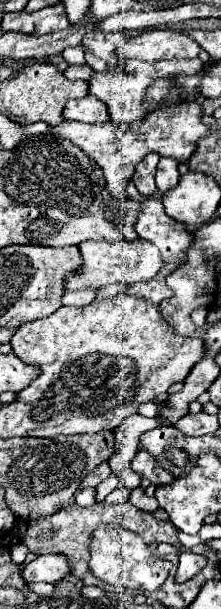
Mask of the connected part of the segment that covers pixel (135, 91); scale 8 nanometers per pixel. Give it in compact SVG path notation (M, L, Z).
M121 57L121 59L125 61L125 71L117 71L117 73L97 73L97 71L93 71L93 75L89 79L89 93L95 95L97 99L101 99L109 107L109 117L115 123L131 123L131 121L143 119L151 111L151 109L143 109L141 101L143 101L145 89L157 77L169 77L169 75L175 75L175 73L191 75L191 73L197 73L203 67L201 59L187 59L187 63L185 61L173 61L173 67L161 67L163 61L147 63L147 61L139 61L139 59L127 59L127 57Z

